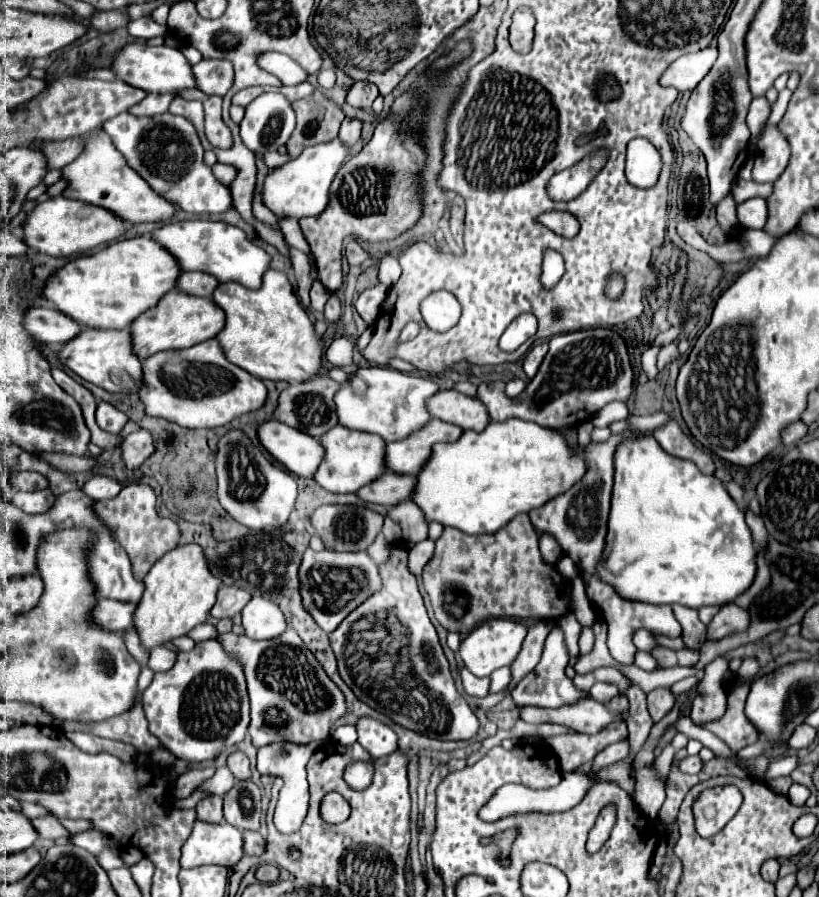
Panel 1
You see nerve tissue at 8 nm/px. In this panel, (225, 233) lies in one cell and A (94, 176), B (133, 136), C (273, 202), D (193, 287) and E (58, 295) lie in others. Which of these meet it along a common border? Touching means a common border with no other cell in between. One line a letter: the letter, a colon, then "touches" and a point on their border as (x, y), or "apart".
A: touches (165, 221)
B: touches (200, 216)
C: apart
D: touches (203, 272)
E: touches (166, 251)

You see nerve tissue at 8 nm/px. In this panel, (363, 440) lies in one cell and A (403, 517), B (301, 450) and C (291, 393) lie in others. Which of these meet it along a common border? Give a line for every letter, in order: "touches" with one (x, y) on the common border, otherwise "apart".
A: apart
B: touches (321, 457)
C: touches (328, 431)

